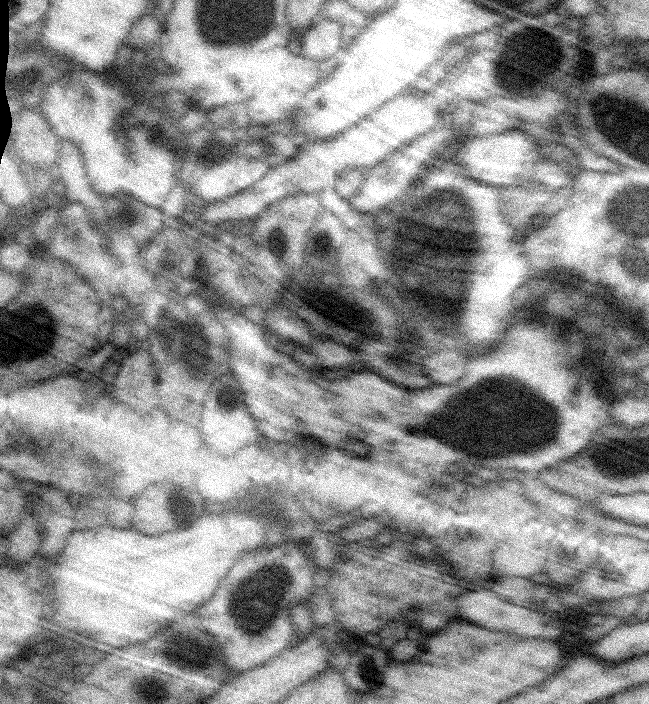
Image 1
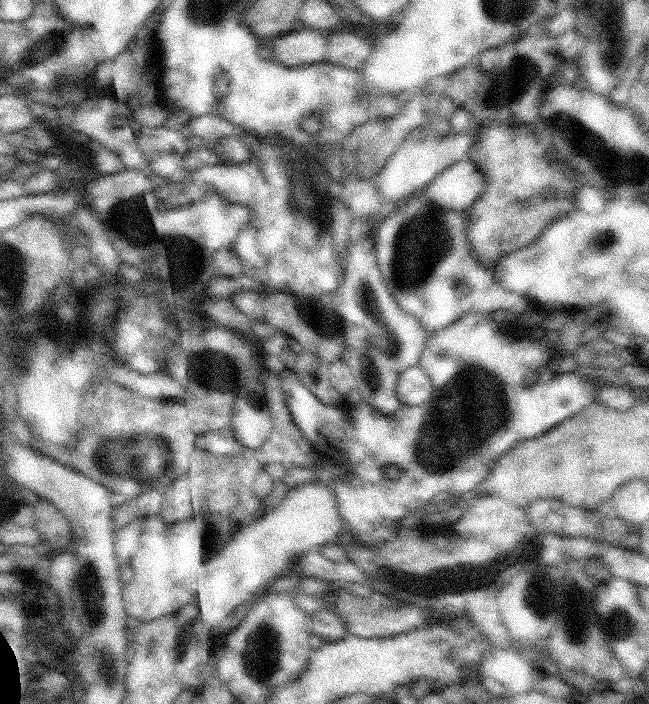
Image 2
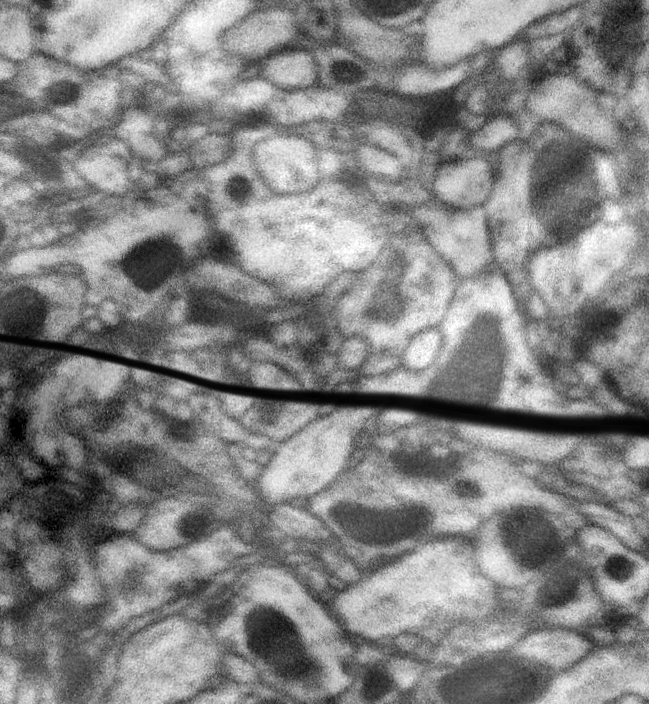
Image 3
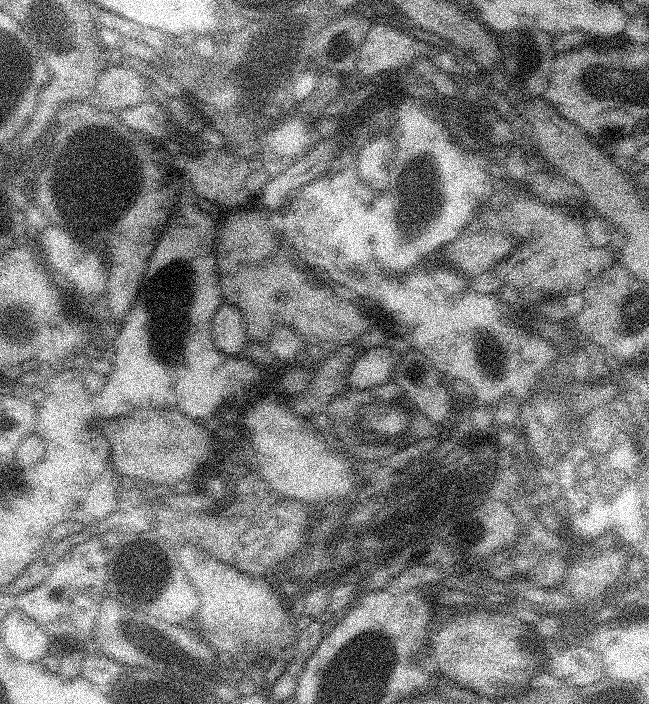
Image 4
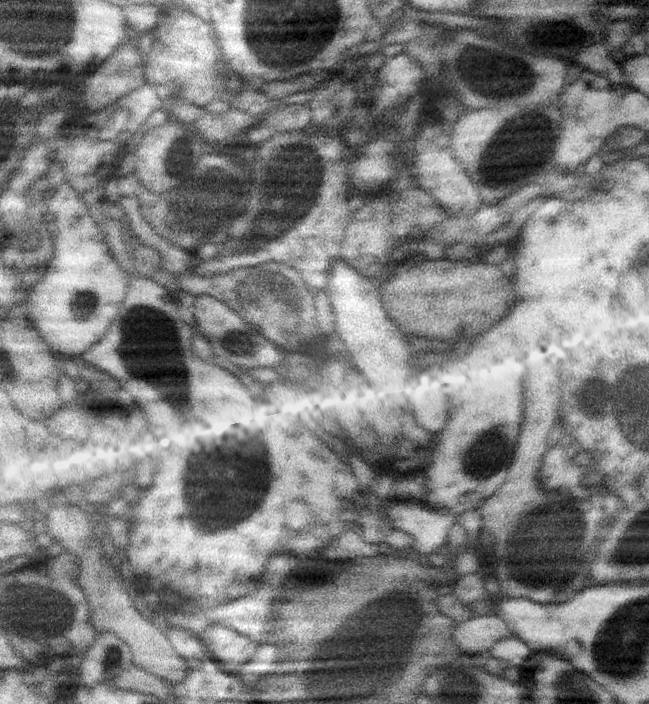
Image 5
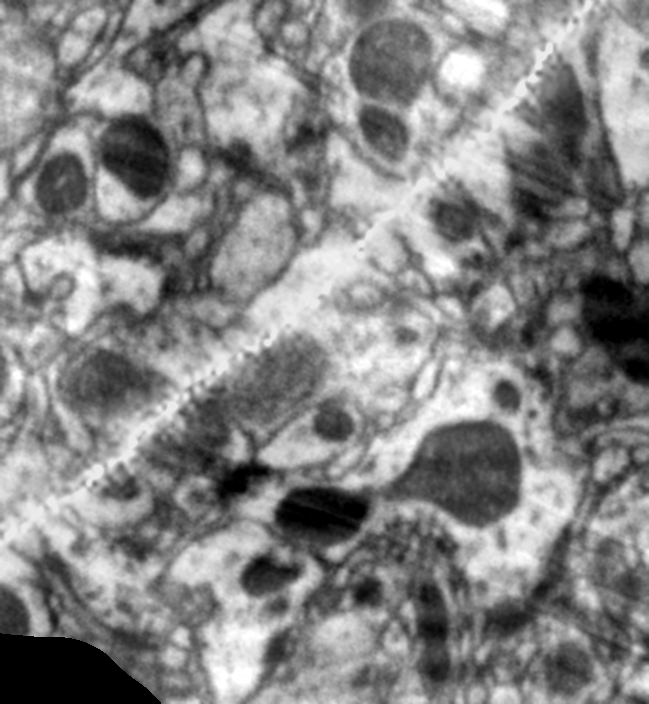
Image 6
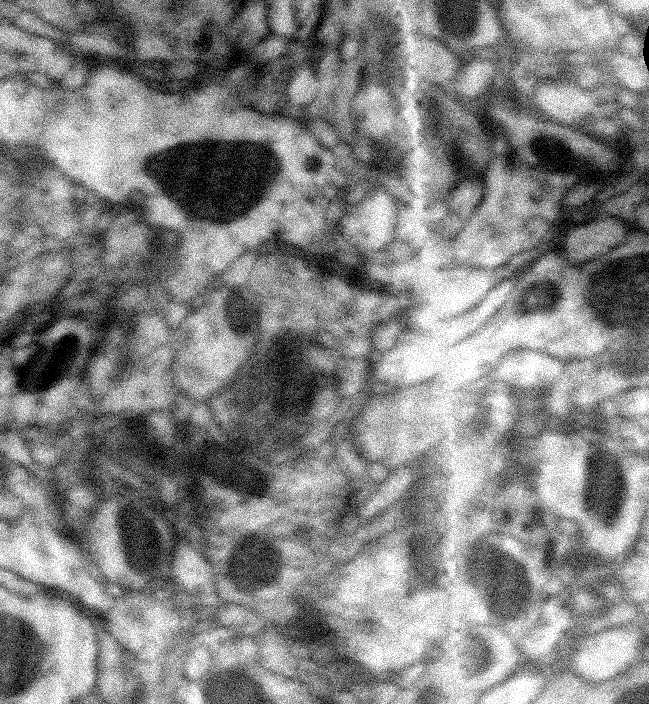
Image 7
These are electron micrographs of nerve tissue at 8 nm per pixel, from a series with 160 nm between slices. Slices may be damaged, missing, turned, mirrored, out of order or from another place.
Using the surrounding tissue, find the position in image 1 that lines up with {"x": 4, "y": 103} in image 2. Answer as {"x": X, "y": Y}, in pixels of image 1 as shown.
{"x": 21, "y": 119}

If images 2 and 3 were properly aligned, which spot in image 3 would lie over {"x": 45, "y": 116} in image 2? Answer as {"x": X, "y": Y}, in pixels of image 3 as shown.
{"x": 51, "y": 167}

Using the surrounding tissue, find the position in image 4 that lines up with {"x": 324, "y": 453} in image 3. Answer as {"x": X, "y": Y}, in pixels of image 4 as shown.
{"x": 313, "y": 483}

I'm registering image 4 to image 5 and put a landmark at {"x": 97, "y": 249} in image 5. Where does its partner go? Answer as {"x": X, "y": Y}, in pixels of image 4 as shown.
{"x": 546, "y": 442}

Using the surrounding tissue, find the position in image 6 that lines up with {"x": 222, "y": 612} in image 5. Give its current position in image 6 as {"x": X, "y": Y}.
{"x": 579, "y": 462}

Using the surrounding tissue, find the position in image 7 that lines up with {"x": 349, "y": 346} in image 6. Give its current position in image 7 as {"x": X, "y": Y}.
{"x": 327, "y": 342}

